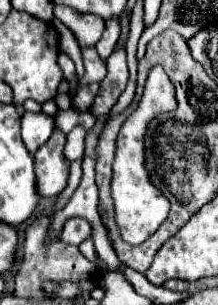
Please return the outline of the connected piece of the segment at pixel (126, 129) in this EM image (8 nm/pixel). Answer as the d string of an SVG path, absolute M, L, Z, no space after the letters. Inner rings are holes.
M153 67L149 73L149 79L145 83L145 91L139 101L139 107L127 117L125 125L119 131L119 137L117 137L117 155L119 157L115 155L115 163L113 163L111 193L113 193L113 201L115 201L115 219L117 219L117 225L121 227L123 241L129 241L135 245L149 239L169 213L169 201L161 195L161 191L147 177L143 137L145 137L145 131L147 131L151 119L155 119L161 113L169 113L173 109L175 109L173 89L161 89L159 71L155 71L155 67Z

